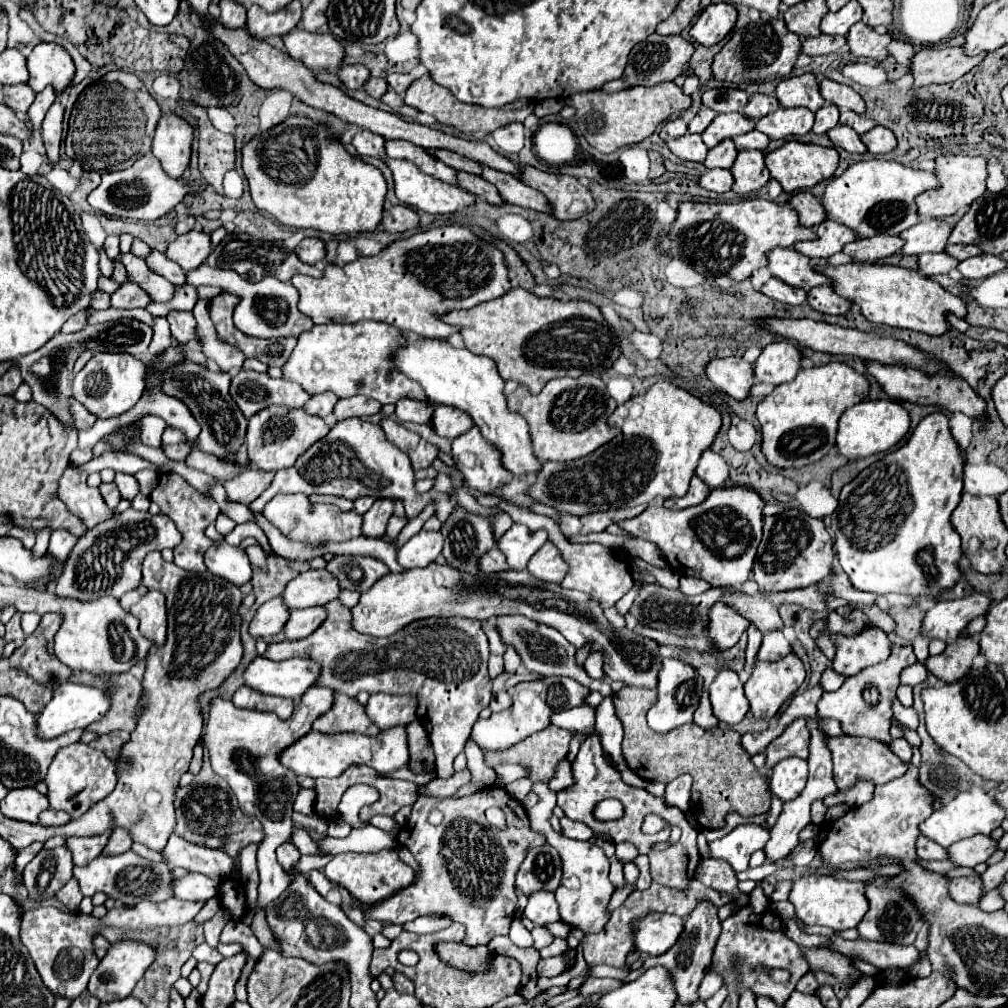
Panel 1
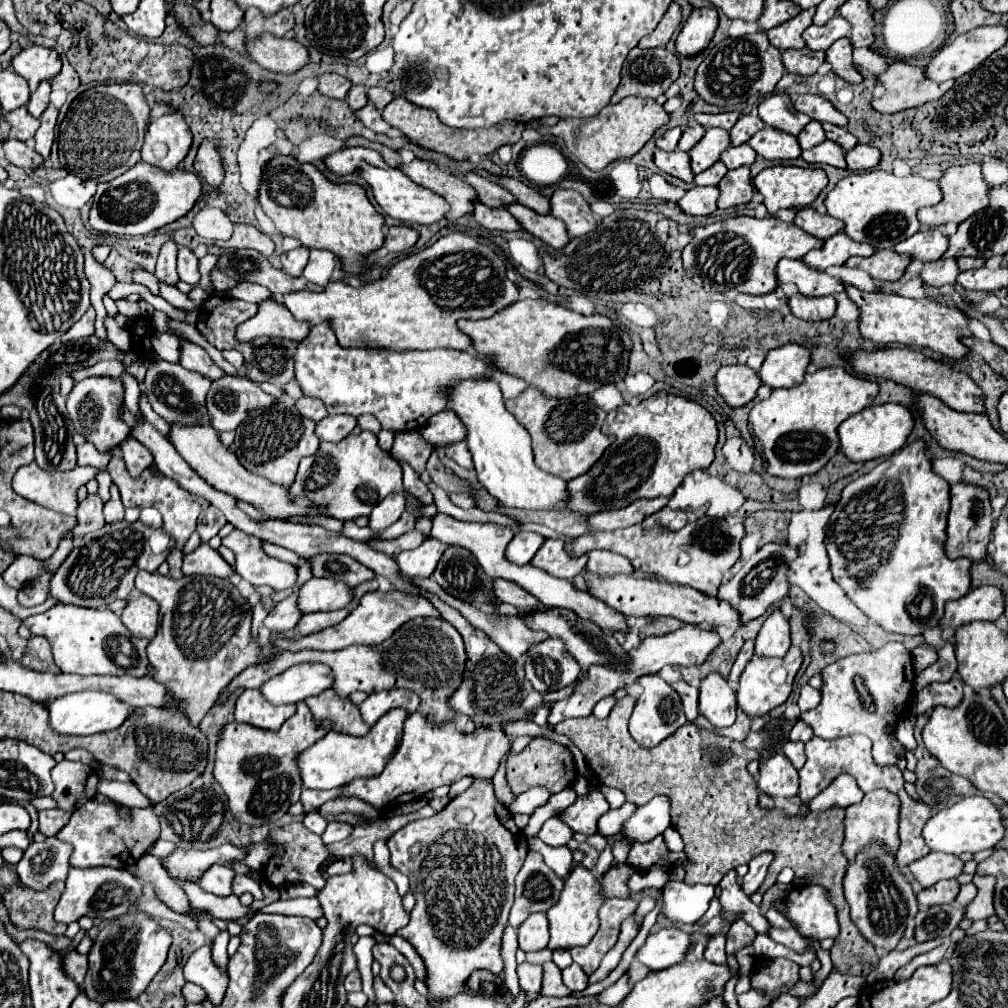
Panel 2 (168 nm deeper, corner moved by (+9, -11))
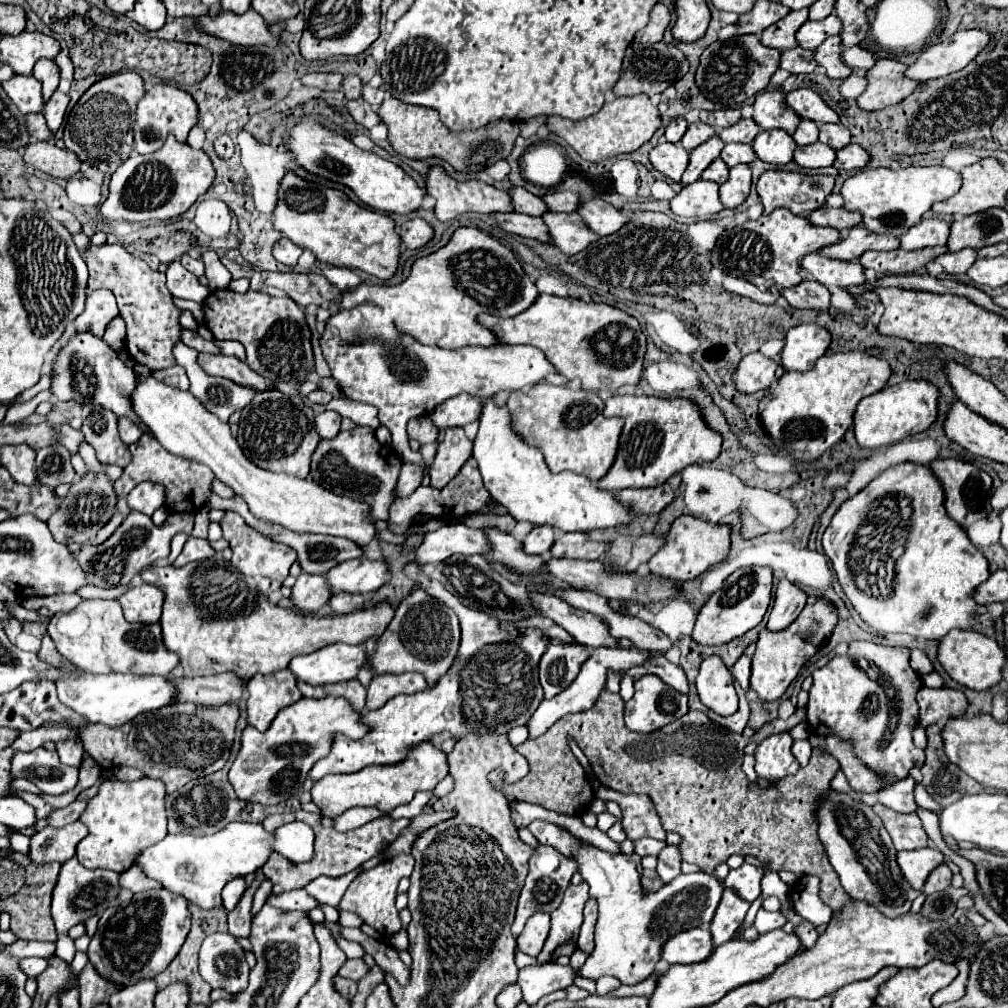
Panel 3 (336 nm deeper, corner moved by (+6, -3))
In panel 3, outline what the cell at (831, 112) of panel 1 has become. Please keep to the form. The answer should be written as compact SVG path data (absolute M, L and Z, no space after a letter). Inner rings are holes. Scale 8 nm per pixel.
M801 120L801 124L797 126L795 134L793 134L793 140L799 144L799 146L807 146L807 144L813 144L819 136L819 128L815 122L811 120Z

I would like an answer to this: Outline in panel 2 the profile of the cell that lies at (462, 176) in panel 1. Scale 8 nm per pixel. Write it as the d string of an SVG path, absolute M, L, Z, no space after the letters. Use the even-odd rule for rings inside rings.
M482 202L474 204L474 218L478 224L482 224L488 230L500 230L500 232L516 232L522 230L518 220L506 210L506 208L488 208Z

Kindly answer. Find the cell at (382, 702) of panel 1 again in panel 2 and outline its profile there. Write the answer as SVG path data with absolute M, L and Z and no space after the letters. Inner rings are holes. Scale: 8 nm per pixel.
M392 688L392 690L382 690L376 694L370 694L360 704L360 712L362 712L364 722L372 726L378 718L382 718L392 708L406 708L412 714L418 710L418 706L420 706L420 698L416 692Z

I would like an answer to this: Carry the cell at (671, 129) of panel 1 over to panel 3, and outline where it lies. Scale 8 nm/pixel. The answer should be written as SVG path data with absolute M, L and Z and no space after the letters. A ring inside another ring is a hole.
M675 118L675 120L665 128L665 138L675 144L675 142L681 140L681 136L685 134L685 130L687 130L687 120L685 120L685 118Z

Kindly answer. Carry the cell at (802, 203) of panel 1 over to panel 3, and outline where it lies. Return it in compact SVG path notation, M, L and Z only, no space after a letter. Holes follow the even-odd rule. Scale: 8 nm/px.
M821 206L817 210L813 210L809 216L807 216L809 222L813 222L813 226L831 226L837 228L837 230L845 230L843 226L857 226L861 222L861 214L859 212L847 212L843 208L827 208L827 206Z

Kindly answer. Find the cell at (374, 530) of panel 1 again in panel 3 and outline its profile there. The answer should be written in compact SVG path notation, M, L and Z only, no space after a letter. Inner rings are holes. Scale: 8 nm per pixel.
M403 464L399 480L397 480L397 486L393 490L395 500L397 498L405 498L411 492L415 492L415 488L421 484L421 480L423 480L423 468L421 466L417 466L417 464Z

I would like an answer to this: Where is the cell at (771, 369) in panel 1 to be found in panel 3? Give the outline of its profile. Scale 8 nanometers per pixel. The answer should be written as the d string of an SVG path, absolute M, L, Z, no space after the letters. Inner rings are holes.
M817 324L793 326L787 332L785 346L781 350L781 366L789 372L807 372L815 366L831 342L831 336L825 328Z

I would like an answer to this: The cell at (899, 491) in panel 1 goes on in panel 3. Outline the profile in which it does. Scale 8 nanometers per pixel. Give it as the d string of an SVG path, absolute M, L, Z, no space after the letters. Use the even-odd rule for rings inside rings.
M901 462L901 464L895 464L895 466L889 466L887 470L883 470L877 478L873 478L863 490L859 490L855 496L851 496L849 500L845 500L841 504L841 508L835 512L831 524L827 526L825 534L823 534L823 550L825 554L829 556L835 572L837 572L837 580L839 584L843 586L847 598L851 600L851 604L855 606L855 610L861 614L861 618L881 630L881 632L907 632L915 638L921 638L921 640L941 640L951 628L973 628L973 630L979 630L979 632L989 632L989 628L993 626L991 624L991 616L987 612L985 606L979 606L973 602L971 594L975 592L975 588L985 582L989 578L989 570L987 570L987 558L981 554L979 548L975 548L969 540L969 536L965 534L965 530L951 522L947 512L945 512L945 490L941 486L939 480L935 480L935 474L931 470L927 470L927 466L923 464L915 464L915 462ZM973 614L979 614L979 620L973 622Z

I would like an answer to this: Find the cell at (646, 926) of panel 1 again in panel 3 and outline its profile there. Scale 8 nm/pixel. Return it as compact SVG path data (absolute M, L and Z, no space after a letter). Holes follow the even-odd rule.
M697 926L671 936L661 950L661 958L669 964L691 964L707 958L711 950L713 944L711 944L709 928Z

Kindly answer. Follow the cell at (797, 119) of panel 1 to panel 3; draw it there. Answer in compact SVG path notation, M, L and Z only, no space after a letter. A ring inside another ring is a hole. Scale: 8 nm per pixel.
M761 130L753 140L753 150L759 160L771 164L787 164L793 160L797 142L783 130Z

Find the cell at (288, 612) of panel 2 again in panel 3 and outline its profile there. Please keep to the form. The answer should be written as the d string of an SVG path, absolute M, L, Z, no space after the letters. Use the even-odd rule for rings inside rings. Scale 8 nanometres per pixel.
M307 572L299 574L297 584L291 592L291 602L295 610L313 614L327 604L327 598L331 598L331 592L327 590L325 576L313 576Z

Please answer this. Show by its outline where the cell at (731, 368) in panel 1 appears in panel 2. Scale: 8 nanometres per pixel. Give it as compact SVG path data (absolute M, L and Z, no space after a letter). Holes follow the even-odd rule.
M746 364L724 366L716 374L718 394L730 408L740 408L754 400L756 390L762 386L760 376Z

